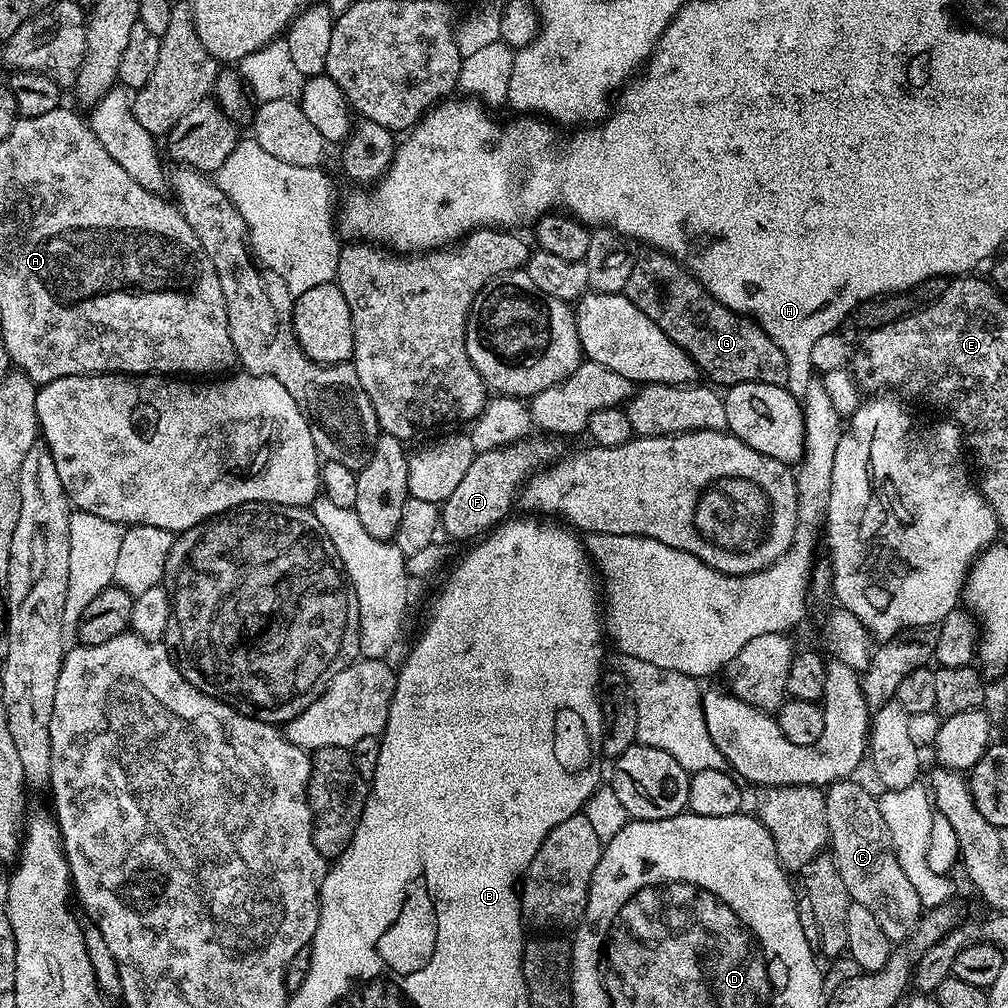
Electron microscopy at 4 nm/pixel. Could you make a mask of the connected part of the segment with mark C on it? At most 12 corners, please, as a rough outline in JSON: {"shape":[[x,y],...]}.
{"shape":[[856,778],[827,785],[830,855],[888,940],[922,905],[882,810]]}

